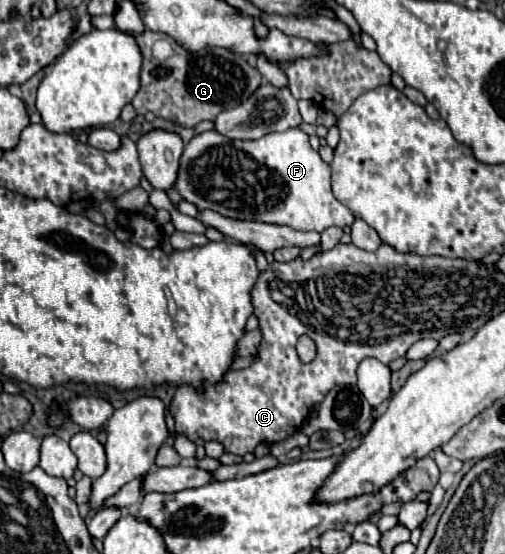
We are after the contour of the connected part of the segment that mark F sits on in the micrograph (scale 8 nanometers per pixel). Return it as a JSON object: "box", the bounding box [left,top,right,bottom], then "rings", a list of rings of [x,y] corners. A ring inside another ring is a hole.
{"box":[176,128,354,232],"rings":[[[290,128],[286,132],[272,132],[260,140],[228,140],[226,136],[210,130],[194,136],[190,144],[184,148],[180,158],[180,172],[176,180],[176,190],[182,198],[198,210],[214,210],[226,218],[234,220],[256,220],[256,222],[272,222],[286,224],[296,230],[316,230],[322,232],[330,226],[352,226],[354,214],[348,206],[338,202],[332,194],[332,170],[320,158],[316,150],[312,150],[308,134],[300,128]]]}

